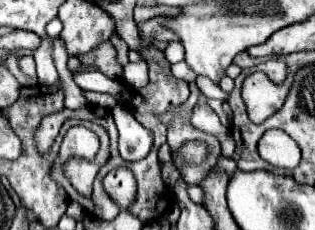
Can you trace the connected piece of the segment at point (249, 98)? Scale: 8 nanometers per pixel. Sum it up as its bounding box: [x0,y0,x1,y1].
[243,72,293,124]

